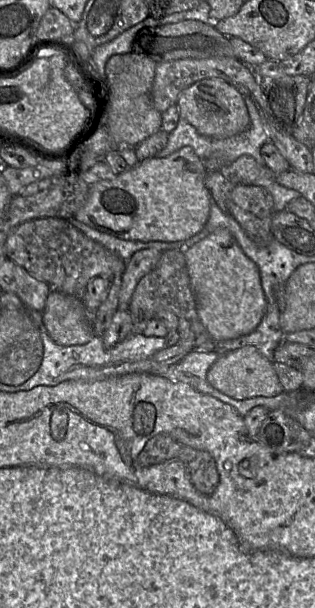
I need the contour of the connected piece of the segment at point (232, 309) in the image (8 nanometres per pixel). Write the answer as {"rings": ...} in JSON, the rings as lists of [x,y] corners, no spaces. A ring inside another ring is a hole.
{"rings":[[[216,229],[185,252],[191,289],[199,319],[216,342],[235,339],[252,333],[266,311],[266,297],[257,265],[245,255],[236,239],[226,229]]]}

